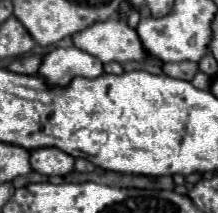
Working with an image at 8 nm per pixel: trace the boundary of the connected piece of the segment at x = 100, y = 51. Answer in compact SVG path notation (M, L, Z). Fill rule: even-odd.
M109 18L105 22L97 22L89 26L87 30L73 36L73 44L91 56L99 58L103 64L107 62L143 62L151 60L151 56L145 52L137 32L127 26L123 20Z

